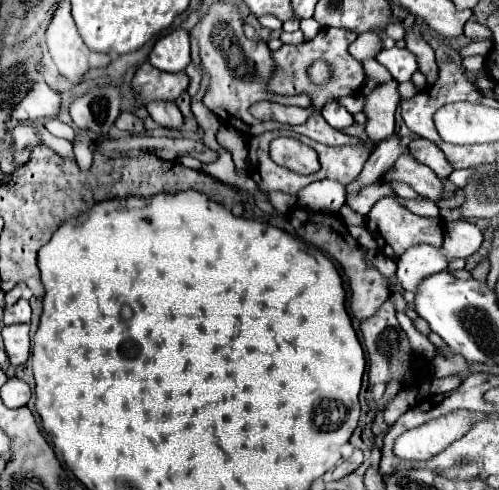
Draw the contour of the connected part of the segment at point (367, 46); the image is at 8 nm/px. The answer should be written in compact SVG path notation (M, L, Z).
M371 31L369 33L361 33L353 45L349 47L349 53L357 59L357 61L363 61L365 57L375 57L377 51L381 51L381 37L373 35Z

